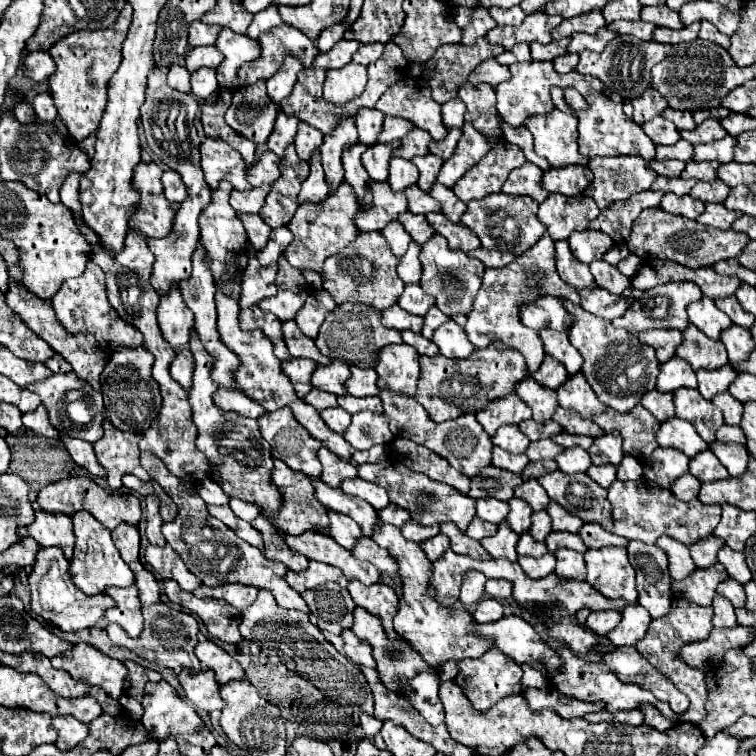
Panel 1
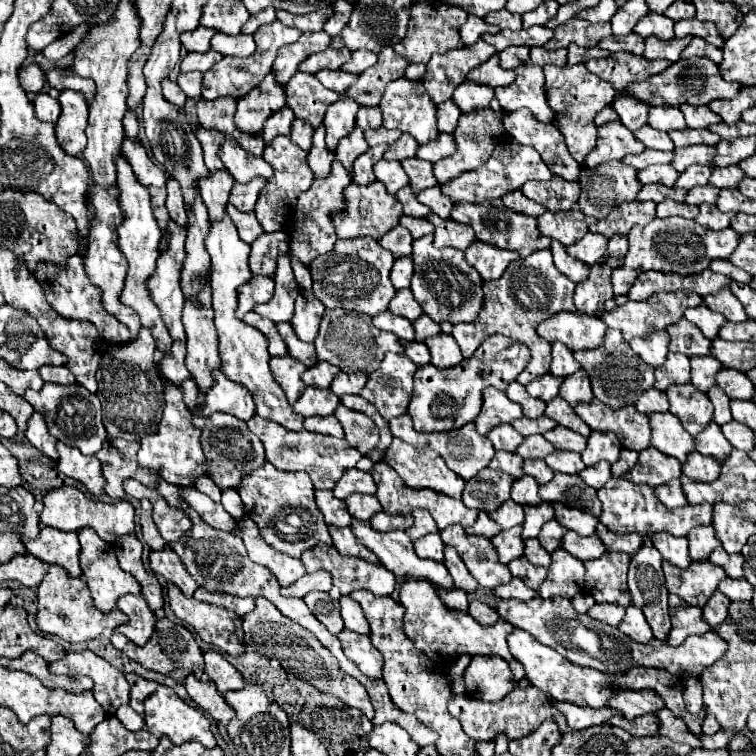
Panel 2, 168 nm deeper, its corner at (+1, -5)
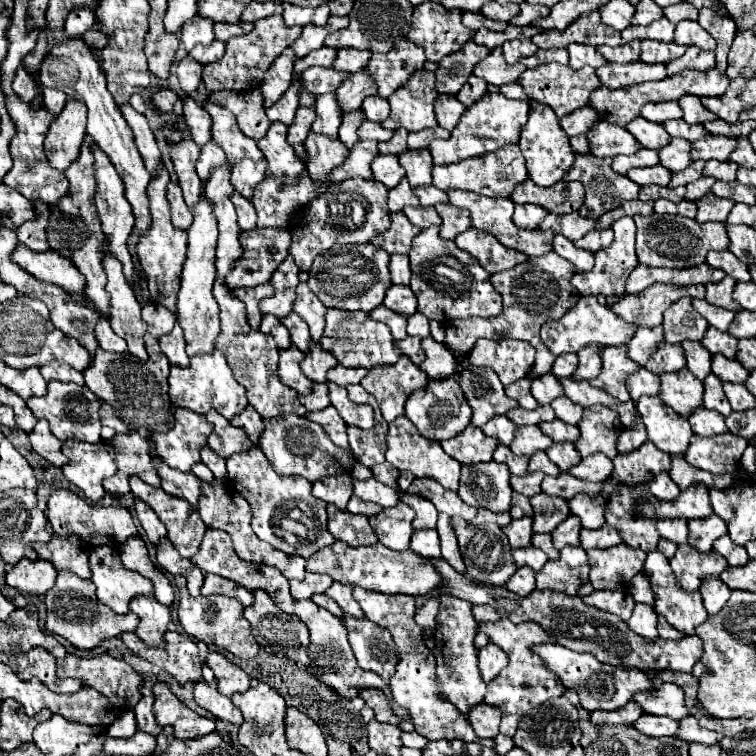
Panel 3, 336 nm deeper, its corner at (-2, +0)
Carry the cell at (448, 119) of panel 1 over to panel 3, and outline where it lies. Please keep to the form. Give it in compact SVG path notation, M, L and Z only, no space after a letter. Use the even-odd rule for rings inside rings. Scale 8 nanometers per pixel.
M439 96L435 100L435 116L439 120L439 126L445 128L445 130L453 130L463 114L465 106L455 98L455 96Z

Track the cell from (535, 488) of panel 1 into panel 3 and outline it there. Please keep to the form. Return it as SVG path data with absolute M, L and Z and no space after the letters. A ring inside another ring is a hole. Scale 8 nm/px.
M531 472L525 476L511 476L511 488L527 498L535 496L541 492L541 480L543 480L543 472Z

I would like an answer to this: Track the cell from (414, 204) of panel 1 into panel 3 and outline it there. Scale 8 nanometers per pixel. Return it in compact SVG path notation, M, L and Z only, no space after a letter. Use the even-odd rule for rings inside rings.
M403 178L399 186L389 190L389 208L391 212L401 212L405 206L419 206L419 198L413 194L413 188Z

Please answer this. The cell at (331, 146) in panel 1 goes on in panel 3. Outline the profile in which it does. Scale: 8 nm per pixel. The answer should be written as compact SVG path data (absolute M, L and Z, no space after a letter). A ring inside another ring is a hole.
M363 70L351 74L335 92L343 114L361 108L361 102L371 94L375 94L375 84Z

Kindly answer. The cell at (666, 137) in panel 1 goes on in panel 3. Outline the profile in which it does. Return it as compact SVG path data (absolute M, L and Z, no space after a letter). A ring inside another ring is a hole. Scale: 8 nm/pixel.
M641 116L633 122L629 122L625 128L645 148L655 148L657 150L657 148L663 148L663 144L667 144L667 140L671 140L671 136L667 136L667 130L663 128L663 124L643 120Z

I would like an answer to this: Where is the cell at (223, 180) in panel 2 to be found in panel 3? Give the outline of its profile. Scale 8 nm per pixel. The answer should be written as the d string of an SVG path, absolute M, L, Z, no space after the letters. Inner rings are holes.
M211 140L203 150L201 150L201 158L197 162L197 174L201 178L201 182L209 180L211 172L219 166L223 166L227 162L227 156L223 156L223 150Z

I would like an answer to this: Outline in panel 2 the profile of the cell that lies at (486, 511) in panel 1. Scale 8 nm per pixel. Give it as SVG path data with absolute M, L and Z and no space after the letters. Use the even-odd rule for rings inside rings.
M512 499L506 501L500 509L496 509L496 513L490 513L490 517L502 527L502 529L510 529L514 525L522 525L524 523L524 509L522 505L514 503Z

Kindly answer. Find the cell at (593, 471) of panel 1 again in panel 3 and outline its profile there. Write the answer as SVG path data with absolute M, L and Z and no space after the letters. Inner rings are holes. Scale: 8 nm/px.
M595 454L595 456L583 458L575 468L569 470L569 474L581 480L589 480L589 482L605 482L611 476L611 468L613 464L607 456Z

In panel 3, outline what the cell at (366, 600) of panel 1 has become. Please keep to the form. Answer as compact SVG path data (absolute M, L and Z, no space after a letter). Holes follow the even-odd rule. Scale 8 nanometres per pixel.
M355 588L353 596L359 602L365 616L369 620L373 620L375 624L379 624L381 628L387 628L395 640L395 646L399 650L399 664L397 664L395 674L389 680L389 688L391 688L395 702L411 712L415 730L419 734L427 736L429 740L457 738L463 742L479 742L479 736L475 736L475 732L471 732L471 724L469 724L467 716L459 716L459 712L455 712L455 706L447 704L447 700L443 700L439 696L439 680L435 676L435 656L425 646L423 630L413 620L413 614L415 614L413 596L405 596L405 594L387 596L387 594L371 592L365 588Z

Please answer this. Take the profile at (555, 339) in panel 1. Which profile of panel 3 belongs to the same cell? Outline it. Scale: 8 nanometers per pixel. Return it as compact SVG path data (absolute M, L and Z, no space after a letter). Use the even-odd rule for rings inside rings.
M567 352L567 354L563 354L563 356L559 356L559 358L555 360L551 372L553 372L555 376L559 376L559 378L567 378L567 376L571 376L571 374L575 372L577 364L579 364L577 354L569 354L569 352Z

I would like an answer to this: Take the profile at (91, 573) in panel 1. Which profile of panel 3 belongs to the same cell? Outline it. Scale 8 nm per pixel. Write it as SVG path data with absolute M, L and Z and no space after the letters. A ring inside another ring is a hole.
M107 544L95 546L89 556L89 566L99 602L107 604L117 614L129 612L131 598L153 594L153 584L147 578L123 568L117 548Z

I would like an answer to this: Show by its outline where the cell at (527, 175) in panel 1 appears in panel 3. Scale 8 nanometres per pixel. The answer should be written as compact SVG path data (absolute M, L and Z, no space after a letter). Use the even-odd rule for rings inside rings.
M515 204L513 222L519 228L535 230L539 226L539 220L543 220L543 216L547 216L547 210L539 208L537 204Z

